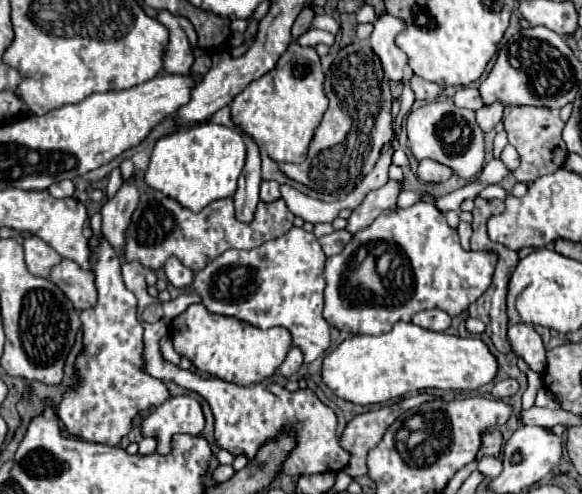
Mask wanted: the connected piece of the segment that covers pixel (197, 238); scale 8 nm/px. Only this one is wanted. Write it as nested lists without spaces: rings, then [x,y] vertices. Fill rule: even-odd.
[[[157,197],[147,203],[139,203],[139,207],[135,209],[131,225],[125,231],[127,243],[123,249],[123,257],[125,261],[139,261],[151,271],[163,269],[169,257],[177,257],[189,269],[201,271],[207,263],[211,263],[227,249],[253,249],[269,239],[281,237],[283,233],[287,233],[287,229],[293,227],[293,219],[295,215],[289,211],[283,199],[275,199],[271,203],[259,201],[253,221],[245,223],[235,217],[233,197],[213,201],[199,213],[193,213],[171,197]]]

